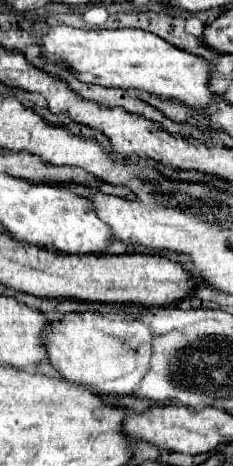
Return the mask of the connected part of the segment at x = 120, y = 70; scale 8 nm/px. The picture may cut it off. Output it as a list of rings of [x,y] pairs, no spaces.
[[[50,27],[42,37],[40,55],[48,63],[66,63],[80,81],[126,91],[148,91],[164,99],[184,101],[188,107],[204,107],[212,101],[208,89],[210,63],[190,55],[144,29],[74,29]]]

